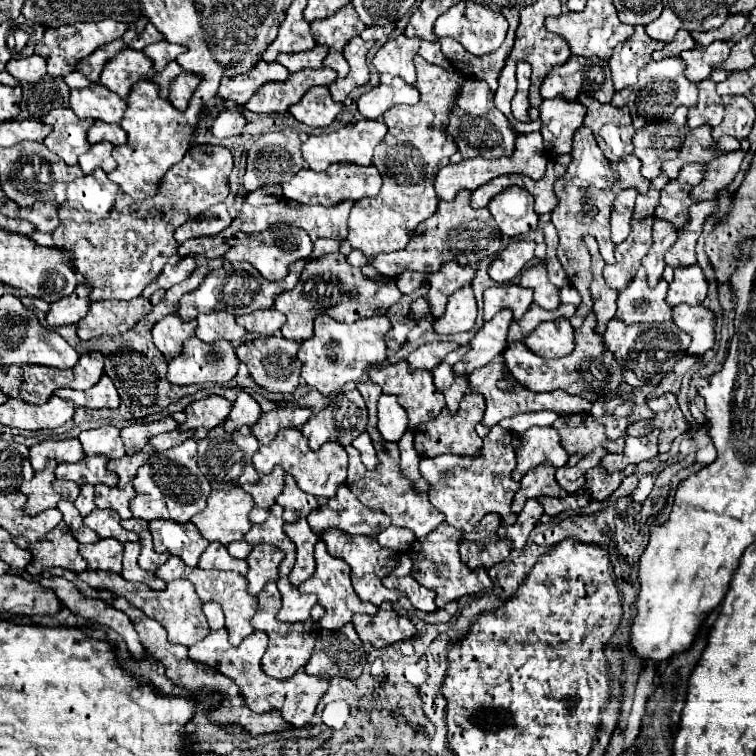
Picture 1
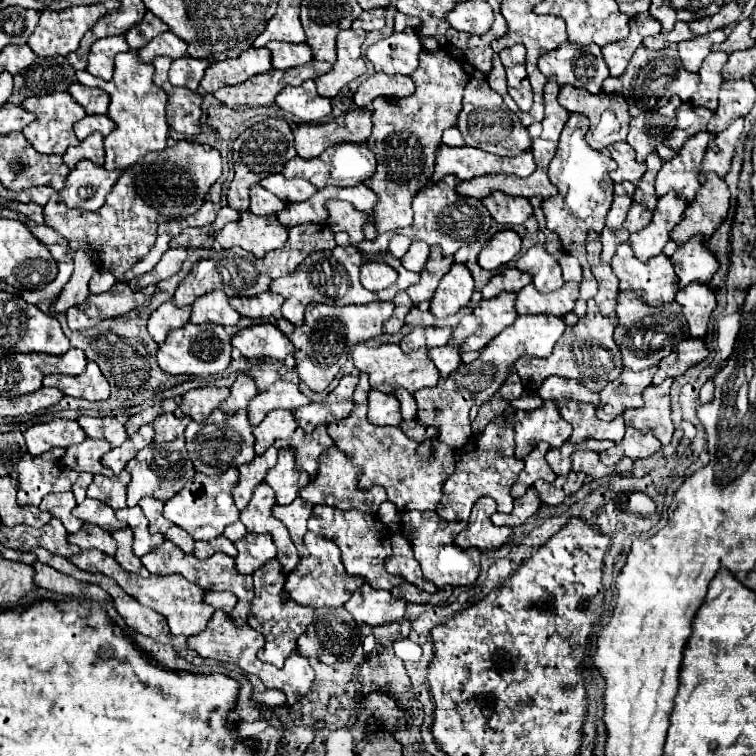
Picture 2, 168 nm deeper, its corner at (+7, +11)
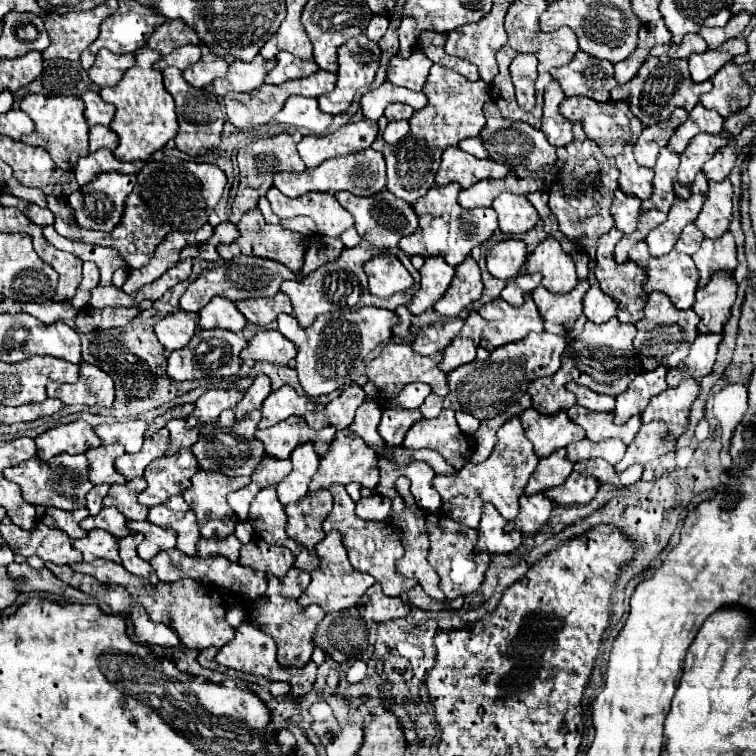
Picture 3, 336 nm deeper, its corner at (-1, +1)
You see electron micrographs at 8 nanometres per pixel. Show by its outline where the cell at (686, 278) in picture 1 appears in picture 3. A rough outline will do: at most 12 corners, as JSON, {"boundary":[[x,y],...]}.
{"boundary":[[731,232],[705,238],[693,260],[705,286],[717,270],[733,272],[737,248]]}

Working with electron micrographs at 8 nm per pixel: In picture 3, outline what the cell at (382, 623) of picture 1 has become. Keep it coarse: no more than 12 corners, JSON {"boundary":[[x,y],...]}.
{"boundary":[[379,584],[357,608],[365,620],[387,622],[411,610],[399,596],[385,596]]}

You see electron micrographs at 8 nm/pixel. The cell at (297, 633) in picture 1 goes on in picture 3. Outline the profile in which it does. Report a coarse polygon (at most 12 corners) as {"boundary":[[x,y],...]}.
{"boundary":[[269,576],[247,620],[273,636],[277,662],[305,666],[325,612],[299,606],[311,581]]}

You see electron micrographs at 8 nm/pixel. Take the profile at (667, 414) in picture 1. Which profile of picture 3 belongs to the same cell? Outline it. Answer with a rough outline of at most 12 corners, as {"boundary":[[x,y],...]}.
{"boundary":[[689,378],[651,398],[643,424],[663,420],[677,438],[685,432],[699,384]]}

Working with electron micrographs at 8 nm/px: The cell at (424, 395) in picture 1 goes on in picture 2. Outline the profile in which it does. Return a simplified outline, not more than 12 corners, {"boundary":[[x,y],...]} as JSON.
{"boundary":[[353,348],[371,388],[413,394],[439,380],[427,350]]}

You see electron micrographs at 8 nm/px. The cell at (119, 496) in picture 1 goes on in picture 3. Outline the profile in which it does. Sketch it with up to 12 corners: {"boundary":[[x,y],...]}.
{"boundary":[[145,478],[113,484],[103,506],[129,520],[145,520],[149,508],[137,502]]}

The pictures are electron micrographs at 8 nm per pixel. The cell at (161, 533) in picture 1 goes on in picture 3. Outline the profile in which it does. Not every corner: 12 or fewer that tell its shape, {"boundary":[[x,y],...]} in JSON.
{"boundary":[[183,496],[149,510],[149,522],[177,532],[177,548],[197,556],[199,526]]}

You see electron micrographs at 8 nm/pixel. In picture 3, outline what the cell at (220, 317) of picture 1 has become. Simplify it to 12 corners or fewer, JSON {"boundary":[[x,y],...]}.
{"boundary":[[215,296],[201,312],[201,328],[241,332],[237,306]]}

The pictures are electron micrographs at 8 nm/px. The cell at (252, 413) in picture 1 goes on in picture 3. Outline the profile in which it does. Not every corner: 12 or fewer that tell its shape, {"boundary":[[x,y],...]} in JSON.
{"boundary":[[265,374],[253,380],[235,408],[237,416],[247,416],[261,408],[271,394]]}

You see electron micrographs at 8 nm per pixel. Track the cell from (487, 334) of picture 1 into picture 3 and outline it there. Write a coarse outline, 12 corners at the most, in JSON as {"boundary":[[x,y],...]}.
{"boundary":[[531,294],[519,308],[495,298],[477,312],[487,320],[481,346],[489,352],[543,332]]}

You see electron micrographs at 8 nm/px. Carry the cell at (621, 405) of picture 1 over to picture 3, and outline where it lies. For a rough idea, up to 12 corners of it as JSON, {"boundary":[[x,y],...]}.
{"boundary":[[669,368],[641,372],[617,396],[615,422],[641,414],[667,390]]}

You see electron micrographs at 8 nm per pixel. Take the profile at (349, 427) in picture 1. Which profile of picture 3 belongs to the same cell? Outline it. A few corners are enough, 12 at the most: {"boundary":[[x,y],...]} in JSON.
{"boundary":[[359,384],[347,386],[323,412],[307,412],[313,430],[351,426],[365,400]]}

